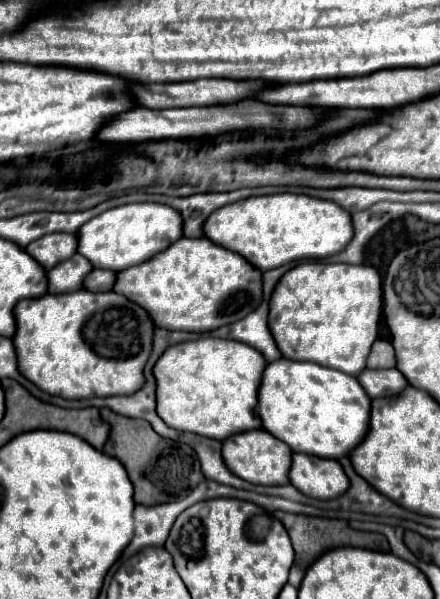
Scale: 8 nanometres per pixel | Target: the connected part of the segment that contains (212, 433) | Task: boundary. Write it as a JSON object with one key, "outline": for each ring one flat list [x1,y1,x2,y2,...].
{"outline":[[199,338,175,344,153,368,157,380,157,414,167,426,199,436,227,440,233,434,261,428,255,416,255,390,263,378,263,354,235,340]]}

